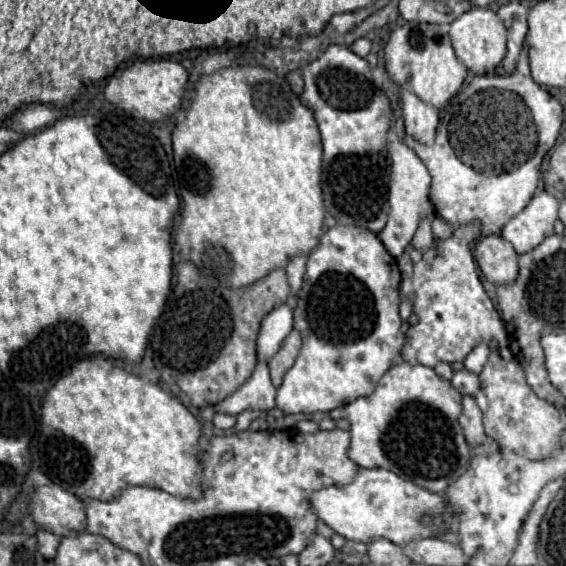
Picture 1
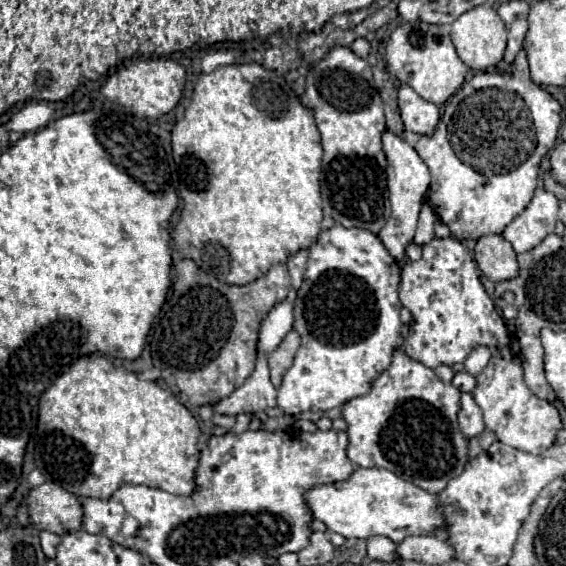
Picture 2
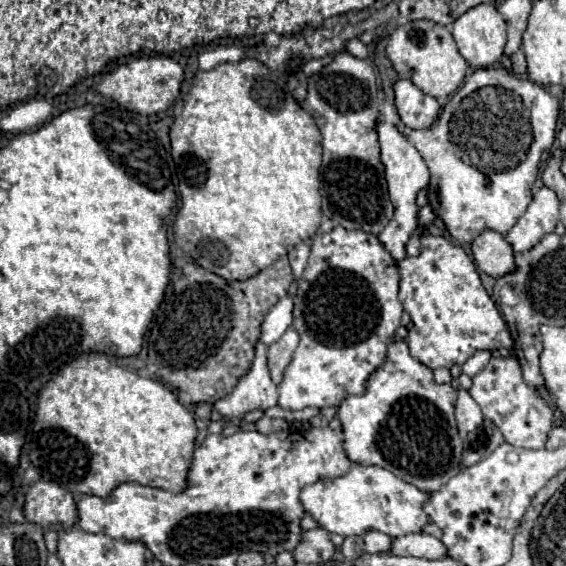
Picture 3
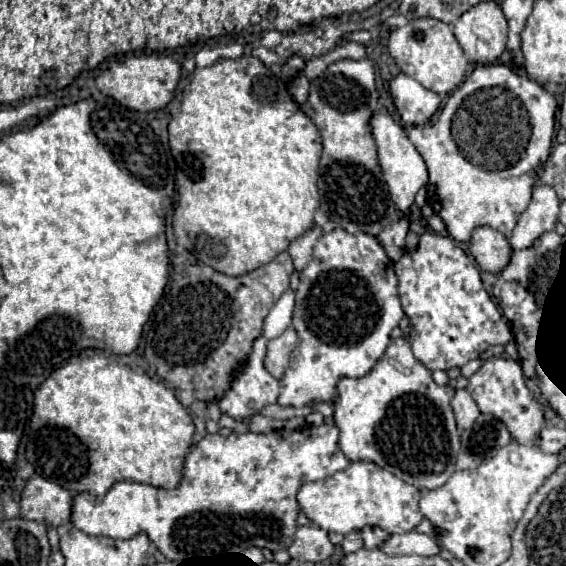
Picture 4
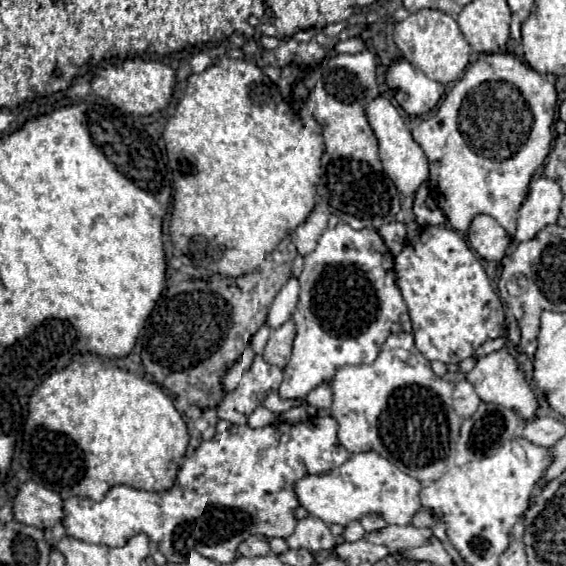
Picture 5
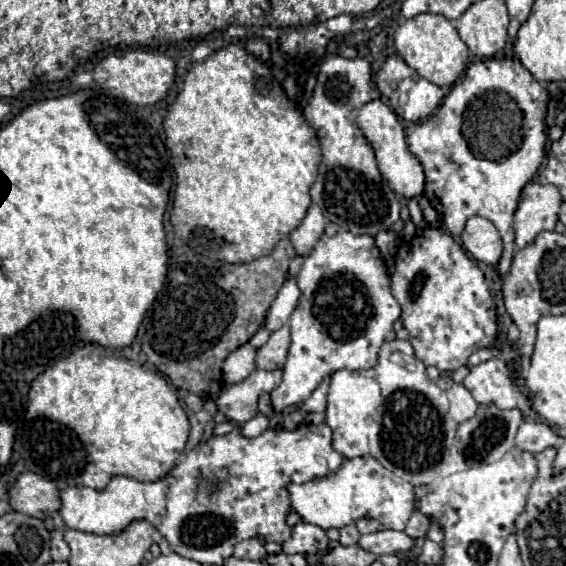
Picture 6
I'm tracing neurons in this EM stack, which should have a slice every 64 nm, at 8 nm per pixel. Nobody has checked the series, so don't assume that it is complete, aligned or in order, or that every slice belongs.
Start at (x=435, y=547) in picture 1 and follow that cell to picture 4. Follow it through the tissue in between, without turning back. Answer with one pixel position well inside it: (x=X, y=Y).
(x=414, y=543)

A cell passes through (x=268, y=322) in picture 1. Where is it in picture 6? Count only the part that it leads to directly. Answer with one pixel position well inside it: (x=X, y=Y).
(x=284, y=305)

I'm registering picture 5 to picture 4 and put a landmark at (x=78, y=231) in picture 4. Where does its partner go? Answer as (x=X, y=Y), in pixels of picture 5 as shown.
(x=75, y=238)

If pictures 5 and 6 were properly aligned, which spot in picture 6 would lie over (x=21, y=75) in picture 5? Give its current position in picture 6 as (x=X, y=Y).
(x=24, y=68)

